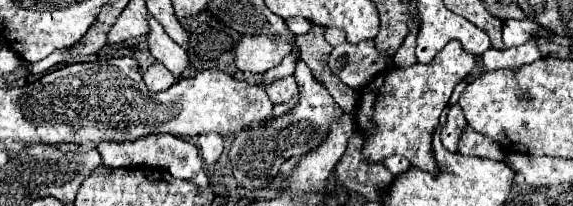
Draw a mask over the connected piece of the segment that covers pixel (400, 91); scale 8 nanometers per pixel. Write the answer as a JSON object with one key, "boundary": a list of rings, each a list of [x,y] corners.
{"boundary":[[[450,41],[432,63],[412,67],[392,67],[376,75],[366,87],[360,89],[358,109],[354,115],[356,127],[364,139],[362,155],[366,161],[382,163],[386,157],[404,155],[414,167],[440,173],[440,165],[432,151],[432,135],[438,127],[438,117],[448,105],[454,87],[470,75],[478,65],[476,55],[464,51],[458,41]]]}

